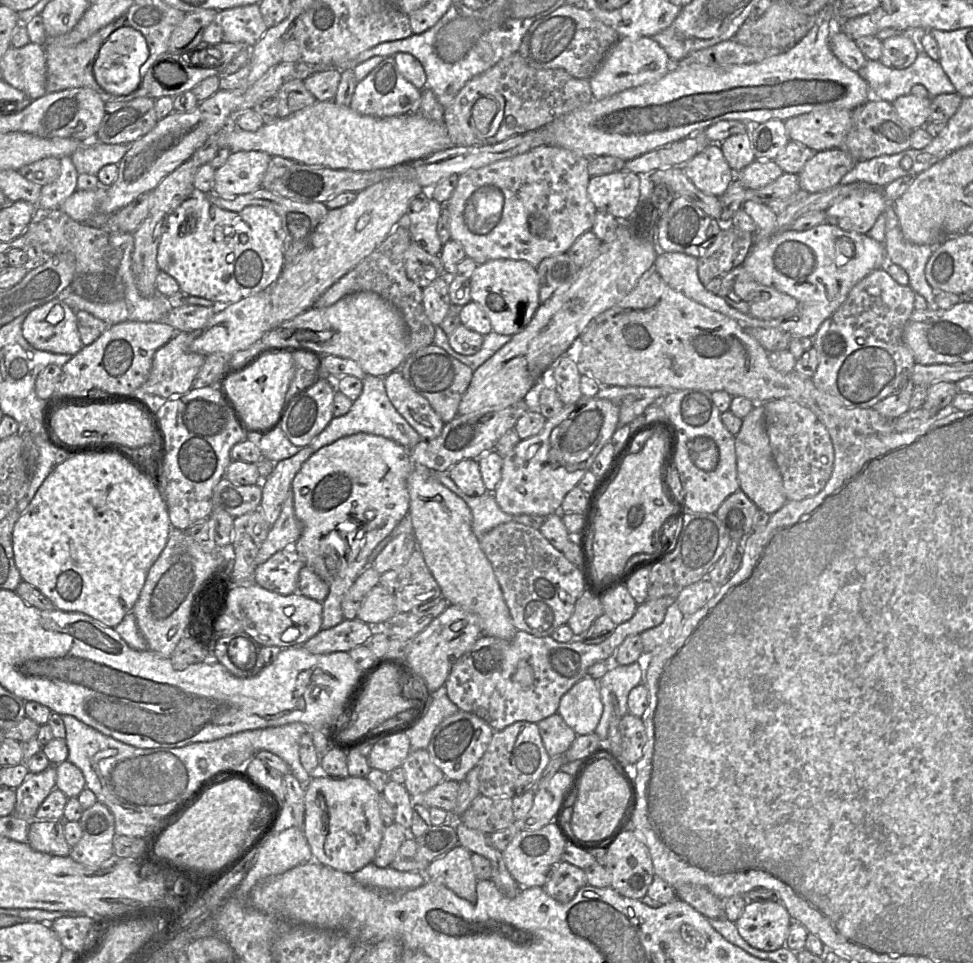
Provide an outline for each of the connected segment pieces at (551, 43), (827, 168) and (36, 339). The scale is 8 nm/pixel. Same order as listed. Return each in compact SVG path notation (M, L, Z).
M565 4L534 22L523 37L518 53L529 66L535 69L563 69L575 78L590 80L619 38L614 28L598 20L589 10Z
M840 148L815 152L798 173L800 189L816 193L832 188L856 163L849 153Z
M58 298L31 309L22 324L22 334L40 351L74 356L83 347L75 311Z

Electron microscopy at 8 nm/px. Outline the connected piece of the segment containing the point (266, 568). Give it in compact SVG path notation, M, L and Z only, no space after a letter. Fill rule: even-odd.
M285 548L272 555L255 569L255 584L274 593L287 596L298 592L303 559L292 548Z

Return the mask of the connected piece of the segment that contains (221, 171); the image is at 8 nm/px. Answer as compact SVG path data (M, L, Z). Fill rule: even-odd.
M261 151L231 152L227 161L215 169L213 193L223 197L253 192L262 186L271 156Z

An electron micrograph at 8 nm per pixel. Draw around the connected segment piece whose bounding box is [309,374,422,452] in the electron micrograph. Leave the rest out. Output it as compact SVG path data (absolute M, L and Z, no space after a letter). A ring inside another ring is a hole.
M366 374L362 380L363 388L359 398L353 402L350 411L340 417L334 417L329 425L310 443L313 451L357 433L367 433L391 439L407 449L413 448L422 440L417 431L398 413L391 403L385 388L384 377Z

